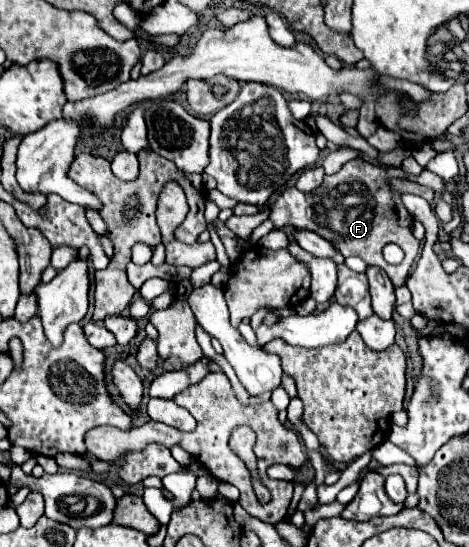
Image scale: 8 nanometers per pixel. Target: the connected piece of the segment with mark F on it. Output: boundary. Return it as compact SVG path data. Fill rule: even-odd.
M355 158L355 160L349 160L337 174L325 176L323 184L313 194L303 194L297 188L285 188L279 194L279 198L273 202L269 220L273 222L275 228L291 226L297 230L313 230L319 236L333 242L335 248L345 258L359 256L367 264L383 268L395 286L403 286L413 260L421 252L421 244L411 234L411 228L409 228L411 218L403 216L401 220L395 210L395 206L399 204L399 194L391 192L387 184L389 178L393 176L411 178L423 186L429 186L431 190L445 190L445 180L429 170L423 170L419 176L407 176L401 172L401 168L375 166L361 158ZM387 242L395 242L403 248L405 260L399 266L391 266L383 260L381 248Z

